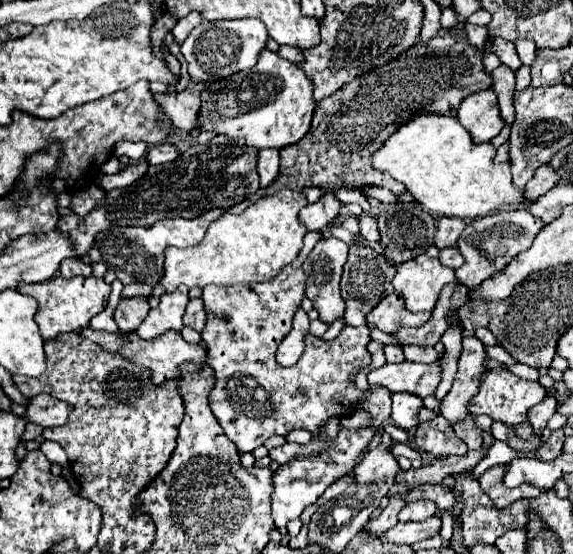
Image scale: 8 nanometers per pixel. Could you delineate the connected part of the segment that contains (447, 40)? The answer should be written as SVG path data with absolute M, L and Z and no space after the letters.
M441 29L429 43L415 45L385 67L377 67L361 79L353 79L341 93L321 101L305 139L281 149L281 175L277 183L269 187L269 193L277 193L283 187L335 189L339 185L351 189L377 185L393 193L403 193L405 187L377 171L369 163L369 155L377 151L389 133L405 123L405 119L421 111L441 111L443 115L455 117L465 95L487 87L491 87L491 75L483 71L481 51L471 47L467 39L455 41L447 29Z

